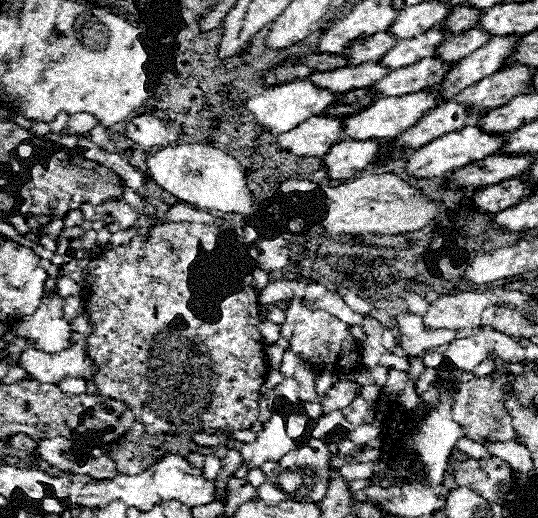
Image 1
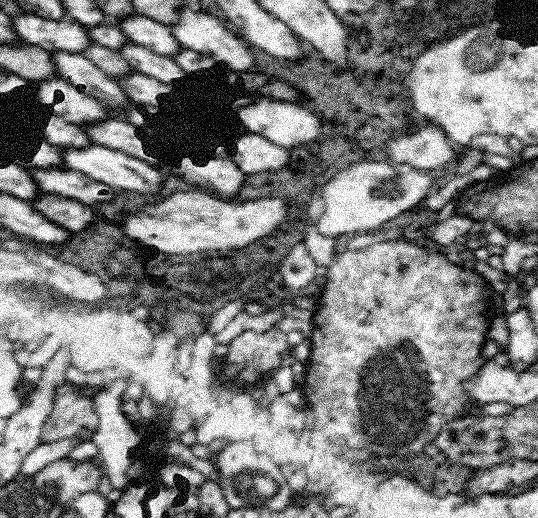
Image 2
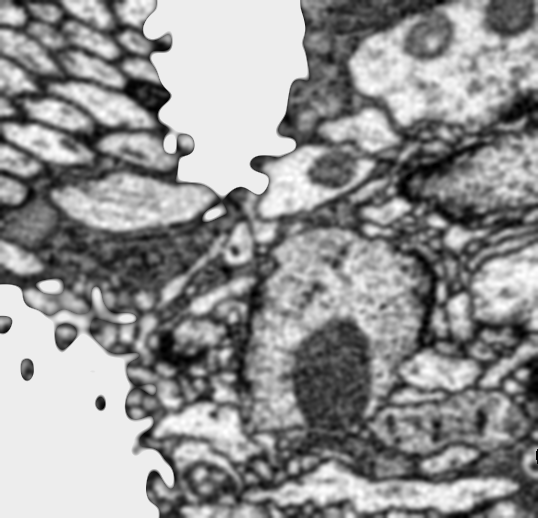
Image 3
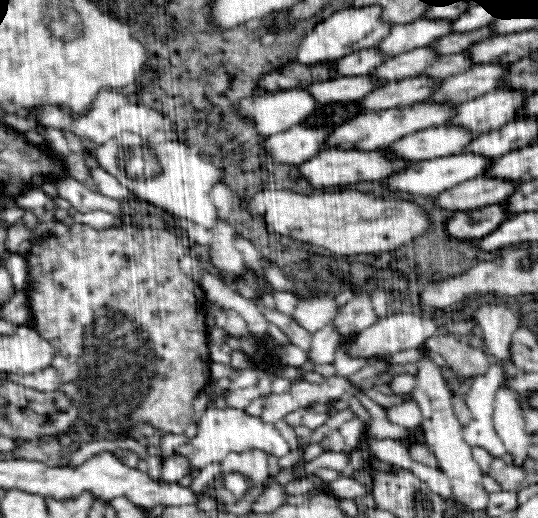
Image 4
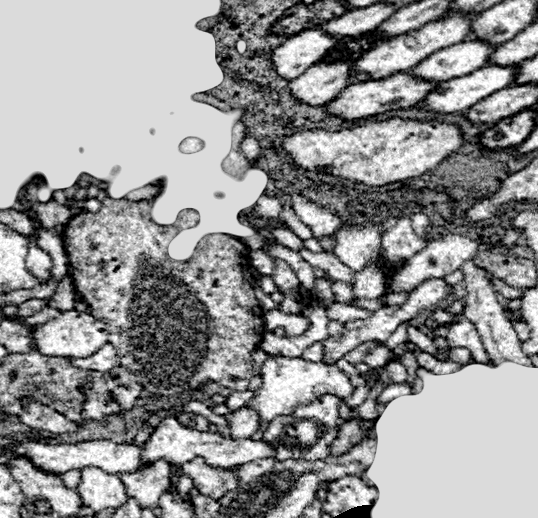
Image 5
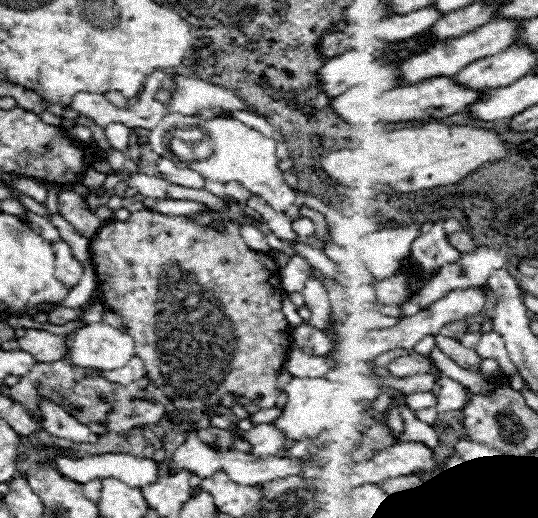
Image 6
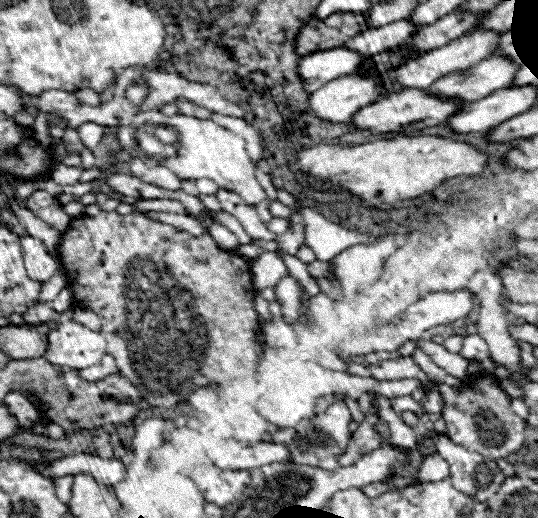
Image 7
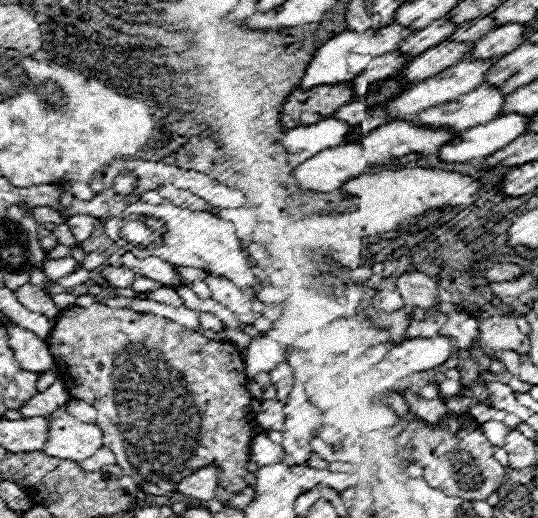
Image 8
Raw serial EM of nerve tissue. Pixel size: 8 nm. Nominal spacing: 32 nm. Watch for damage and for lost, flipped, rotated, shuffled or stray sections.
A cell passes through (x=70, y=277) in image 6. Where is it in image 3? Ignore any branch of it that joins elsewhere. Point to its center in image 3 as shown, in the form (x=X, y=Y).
(x=462, y=331)

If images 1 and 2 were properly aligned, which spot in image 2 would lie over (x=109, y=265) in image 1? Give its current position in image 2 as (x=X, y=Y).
(x=464, y=286)

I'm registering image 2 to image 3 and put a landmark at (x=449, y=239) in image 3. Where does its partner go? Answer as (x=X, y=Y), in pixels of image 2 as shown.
(x=508, y=254)

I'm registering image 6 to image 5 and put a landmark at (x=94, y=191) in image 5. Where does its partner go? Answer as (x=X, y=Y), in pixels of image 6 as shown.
(x=125, y=203)

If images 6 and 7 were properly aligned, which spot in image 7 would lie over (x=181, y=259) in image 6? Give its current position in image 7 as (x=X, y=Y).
(x=151, y=257)

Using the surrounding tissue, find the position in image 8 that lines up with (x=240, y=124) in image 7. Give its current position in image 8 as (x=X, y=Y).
(x=230, y=212)

